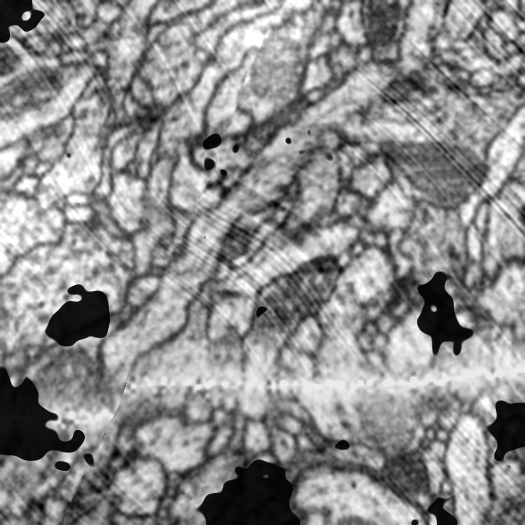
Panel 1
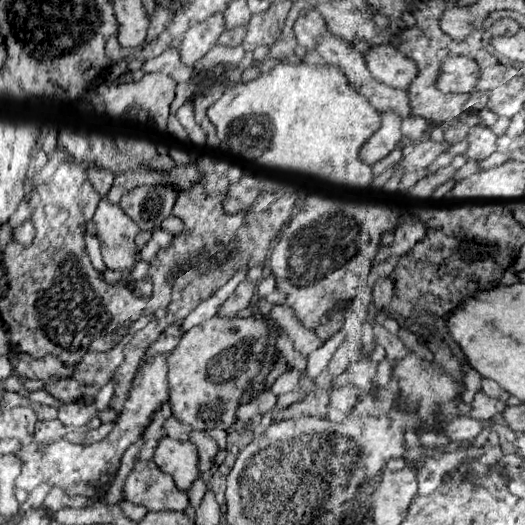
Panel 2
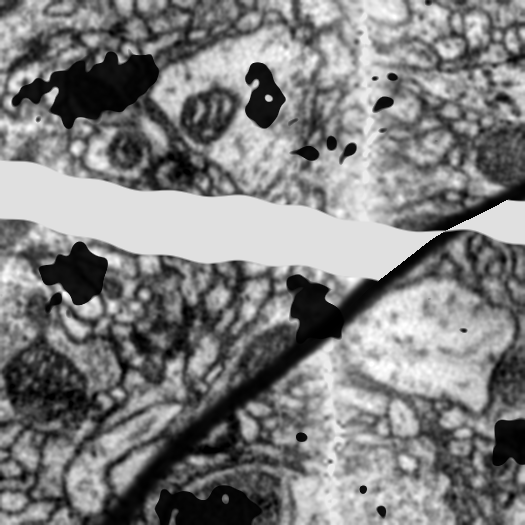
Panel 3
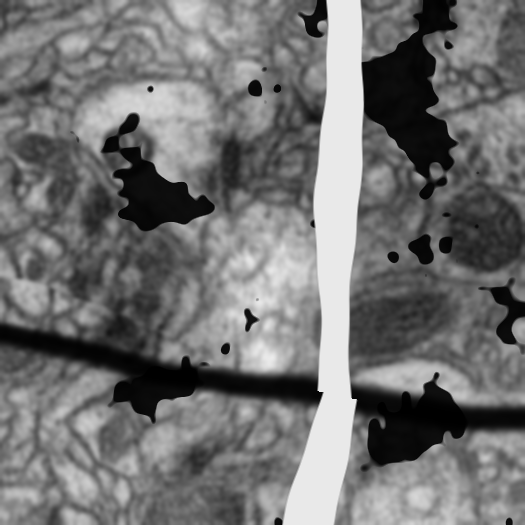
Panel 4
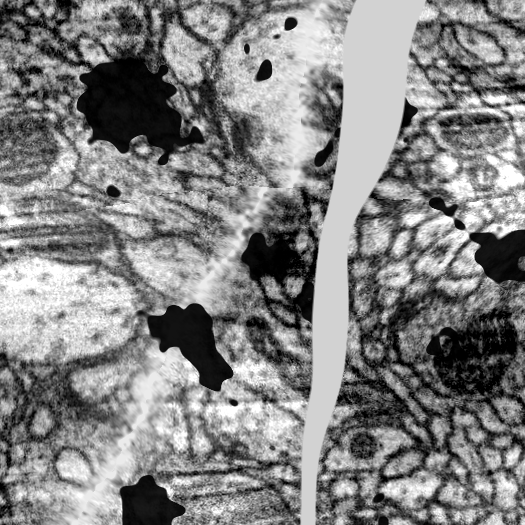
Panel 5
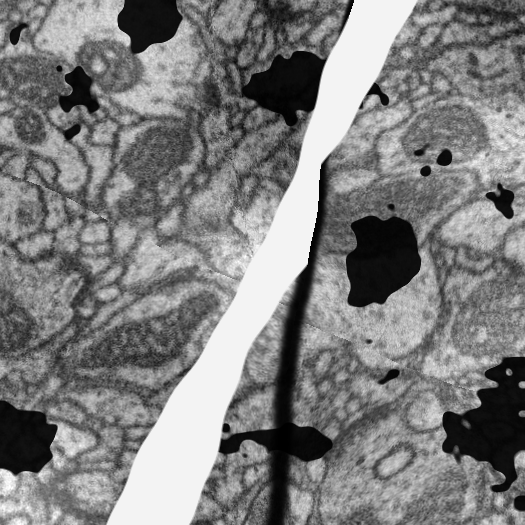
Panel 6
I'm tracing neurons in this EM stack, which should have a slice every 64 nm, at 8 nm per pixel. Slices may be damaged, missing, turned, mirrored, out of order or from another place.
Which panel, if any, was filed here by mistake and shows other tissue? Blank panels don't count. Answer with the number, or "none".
1

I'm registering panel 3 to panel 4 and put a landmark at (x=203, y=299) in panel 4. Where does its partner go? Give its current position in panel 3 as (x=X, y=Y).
(x=261, y=308)

